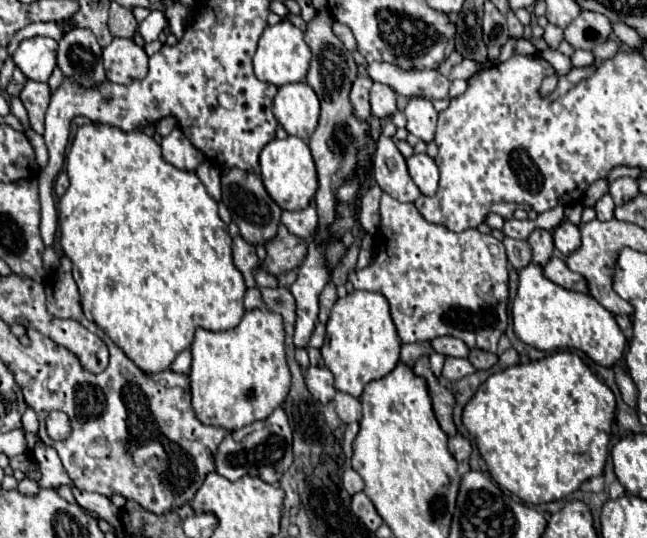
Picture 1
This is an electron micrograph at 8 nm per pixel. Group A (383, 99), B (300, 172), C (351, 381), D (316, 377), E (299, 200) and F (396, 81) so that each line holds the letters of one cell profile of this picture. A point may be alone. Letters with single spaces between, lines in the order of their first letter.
A
B E
C
D
F

